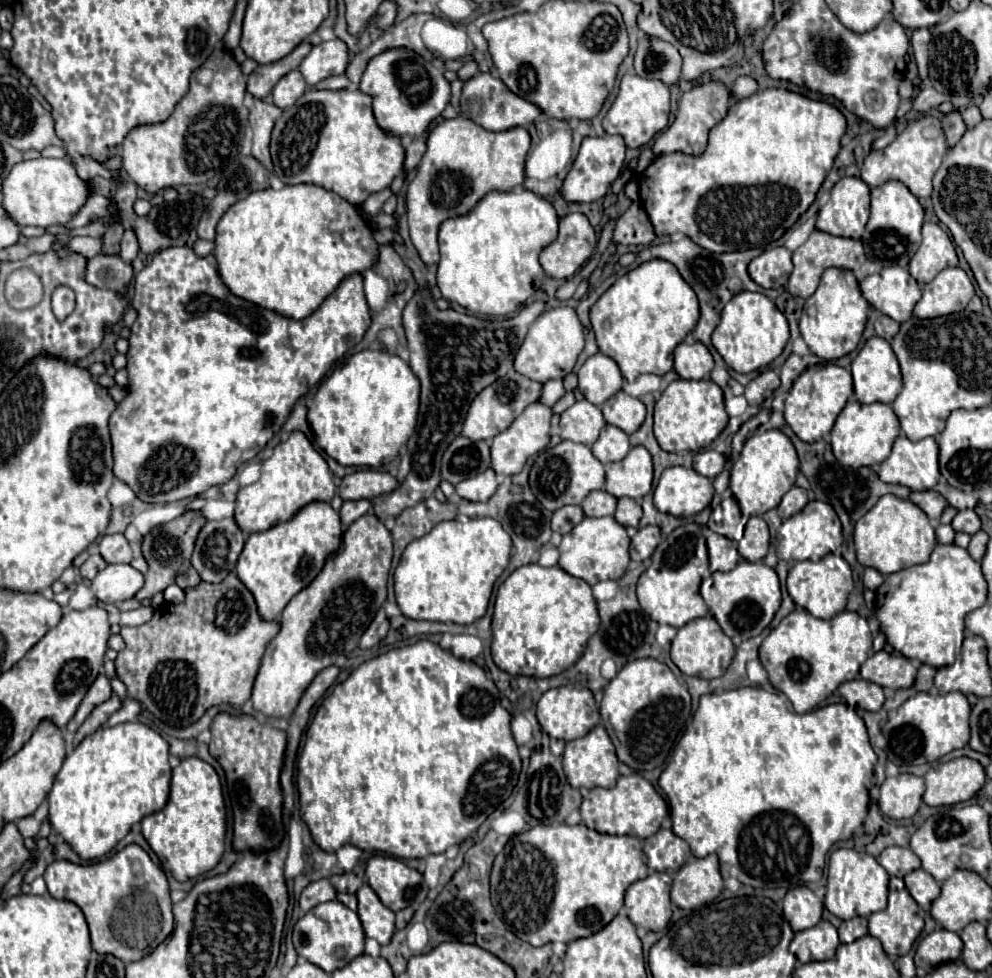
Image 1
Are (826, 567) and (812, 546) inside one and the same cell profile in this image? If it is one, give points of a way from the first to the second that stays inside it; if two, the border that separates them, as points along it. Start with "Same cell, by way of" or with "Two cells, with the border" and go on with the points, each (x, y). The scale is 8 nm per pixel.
Two cells, with the border (791, 563), (800, 562), (803, 560), (819, 561), (821, 560), (821, 558), (824, 558), (827, 554), (839, 551)

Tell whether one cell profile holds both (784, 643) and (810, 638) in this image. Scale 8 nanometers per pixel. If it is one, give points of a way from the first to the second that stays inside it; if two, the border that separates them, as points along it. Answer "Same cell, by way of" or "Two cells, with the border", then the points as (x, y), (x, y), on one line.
Same cell, by way of (787, 645), (795, 641)

